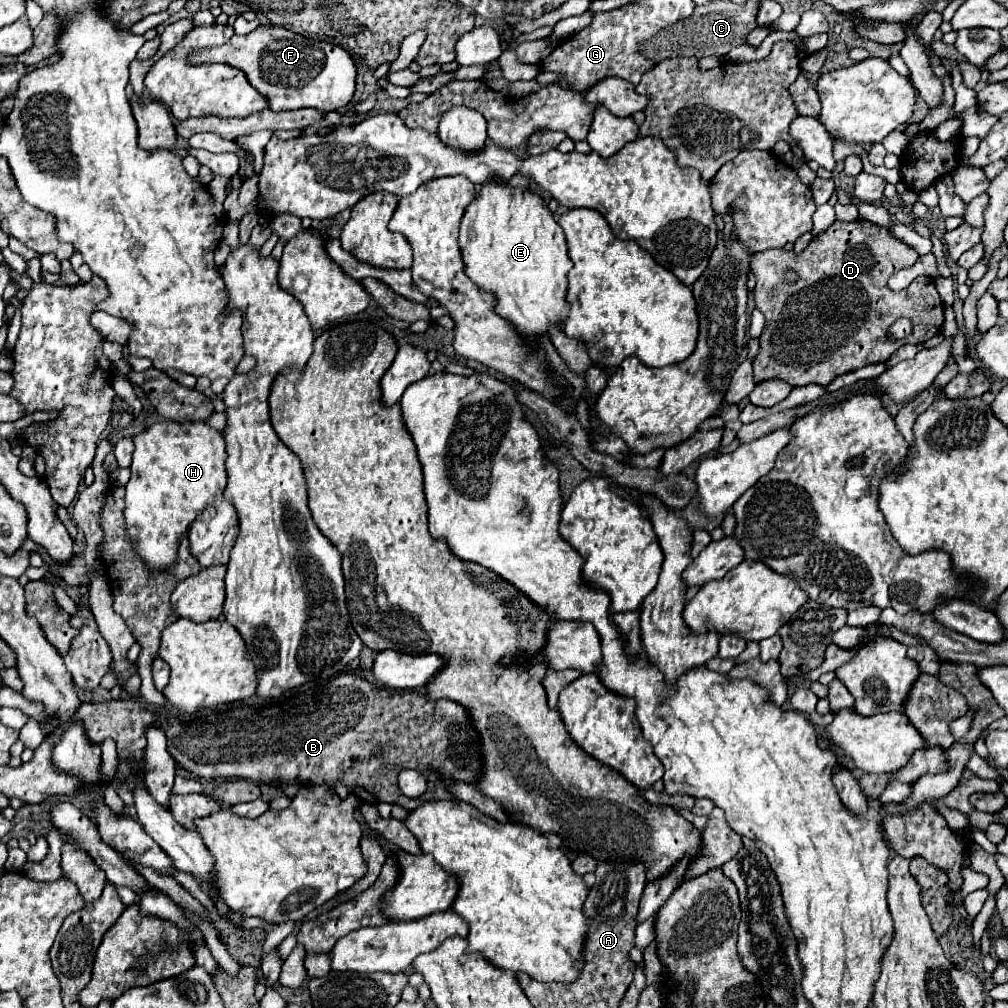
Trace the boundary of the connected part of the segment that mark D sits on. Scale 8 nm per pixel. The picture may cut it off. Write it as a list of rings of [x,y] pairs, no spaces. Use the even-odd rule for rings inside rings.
[[[860,219],[852,223],[834,221],[834,225],[830,225],[830,229],[822,235],[814,237],[800,255],[784,249],[768,249],[752,255],[752,271],[756,275],[754,299],[756,307],[766,315],[766,325],[760,335],[760,351],[754,361],[754,381],[760,383],[766,379],[782,379],[792,387],[810,383],[826,387],[838,375],[856,371],[872,363],[888,361],[888,357],[906,343],[922,345],[924,341],[936,337],[944,323],[944,303],[936,291],[934,279],[916,277],[902,291],[892,291],[888,287],[890,275],[904,267],[912,267],[918,257],[920,255],[910,245],[892,237],[886,227]],[[788,267],[794,269],[800,277],[794,285],[786,285],[782,277],[784,269]],[[898,317],[908,317],[914,323],[914,329],[906,339],[890,341],[888,327]]]

